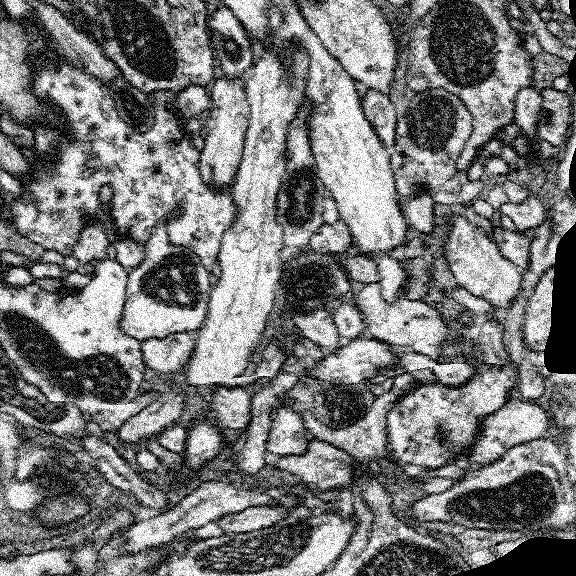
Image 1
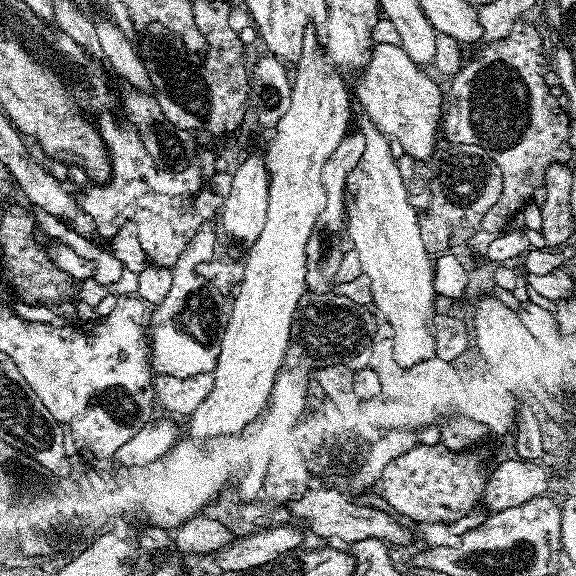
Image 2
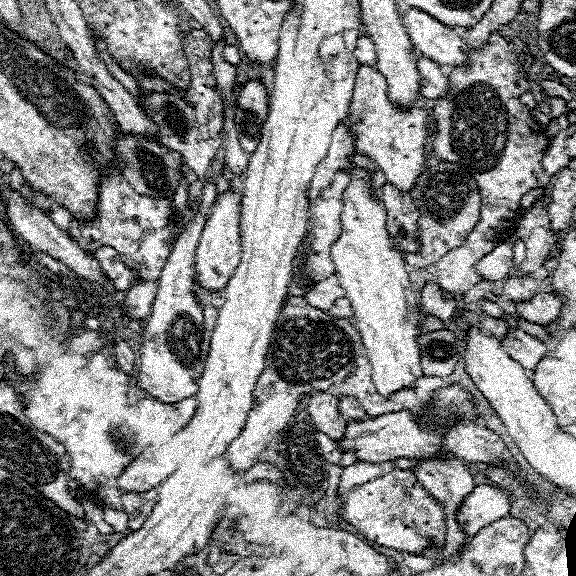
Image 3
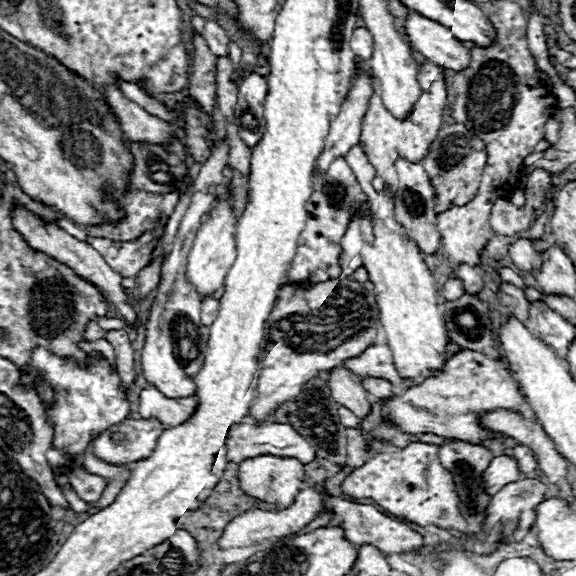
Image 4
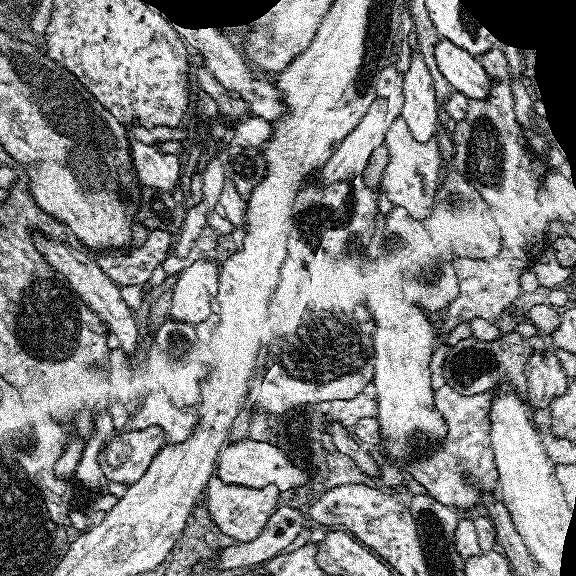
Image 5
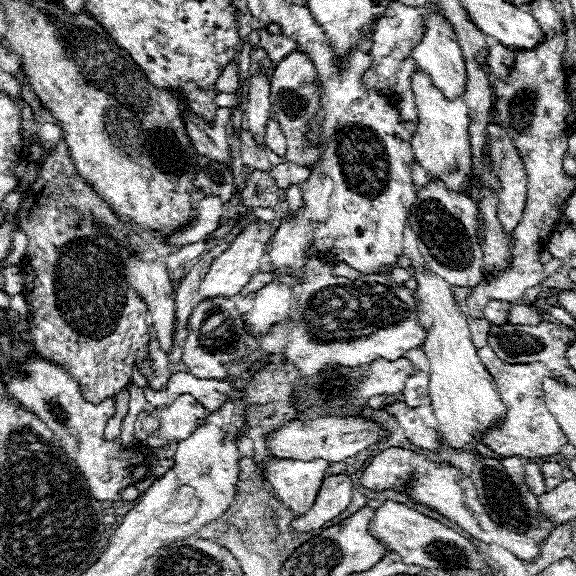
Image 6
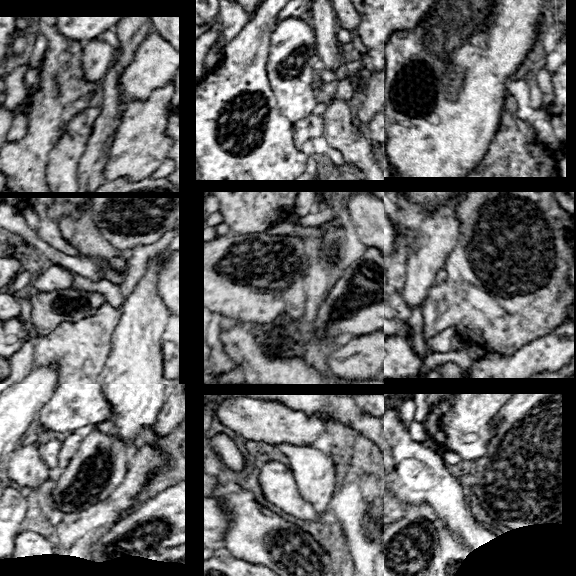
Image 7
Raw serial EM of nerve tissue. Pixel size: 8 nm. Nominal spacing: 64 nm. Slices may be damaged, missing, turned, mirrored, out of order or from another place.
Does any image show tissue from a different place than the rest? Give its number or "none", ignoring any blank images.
none

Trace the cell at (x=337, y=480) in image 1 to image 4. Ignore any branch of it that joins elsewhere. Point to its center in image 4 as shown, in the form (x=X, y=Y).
(x=363, y=525)

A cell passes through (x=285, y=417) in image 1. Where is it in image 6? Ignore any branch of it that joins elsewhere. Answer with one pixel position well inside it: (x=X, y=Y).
(x=295, y=484)

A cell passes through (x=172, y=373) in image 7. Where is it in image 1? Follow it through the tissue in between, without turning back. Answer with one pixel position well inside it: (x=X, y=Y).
(x=350, y=324)

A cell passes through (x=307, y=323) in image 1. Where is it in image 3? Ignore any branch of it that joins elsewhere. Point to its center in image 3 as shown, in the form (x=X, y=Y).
(x=324, y=408)

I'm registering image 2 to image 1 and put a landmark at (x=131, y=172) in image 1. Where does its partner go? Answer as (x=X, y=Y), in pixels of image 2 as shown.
(x=156, y=207)

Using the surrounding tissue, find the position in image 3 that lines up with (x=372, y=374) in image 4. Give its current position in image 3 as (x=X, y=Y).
(x=356, y=402)

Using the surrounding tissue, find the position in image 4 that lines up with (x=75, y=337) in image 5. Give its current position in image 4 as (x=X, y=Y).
(x=80, y=320)

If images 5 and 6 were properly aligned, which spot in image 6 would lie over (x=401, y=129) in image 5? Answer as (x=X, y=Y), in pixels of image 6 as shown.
(x=419, y=74)

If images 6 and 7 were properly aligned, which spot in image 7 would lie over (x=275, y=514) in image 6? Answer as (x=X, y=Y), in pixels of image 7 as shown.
(x=347, y=504)

